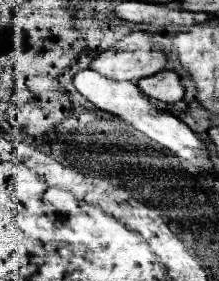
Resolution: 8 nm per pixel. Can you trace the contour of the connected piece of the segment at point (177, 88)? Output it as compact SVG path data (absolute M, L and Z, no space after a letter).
M168 70L138 80L138 88L144 96L158 100L162 104L174 104L184 96L184 88L180 84L178 74Z

